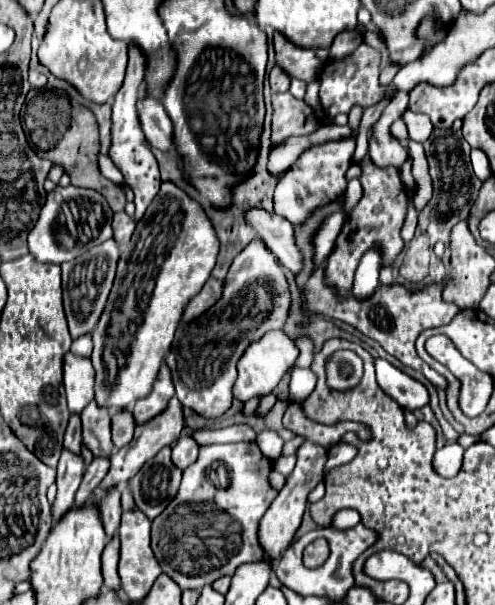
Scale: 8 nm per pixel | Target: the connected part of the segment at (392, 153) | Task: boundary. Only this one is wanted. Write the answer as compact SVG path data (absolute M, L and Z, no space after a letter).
M389 105L371 129L369 157L379 167L401 167L407 161L407 149L391 135L389 125L407 109L407 105Z

